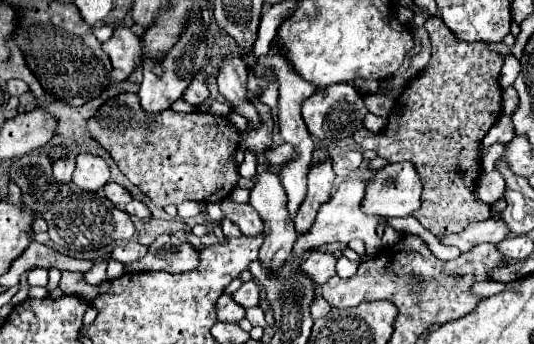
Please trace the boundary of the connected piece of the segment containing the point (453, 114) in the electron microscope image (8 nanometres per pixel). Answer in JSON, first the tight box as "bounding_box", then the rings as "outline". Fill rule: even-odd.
{"bounding_box":[353,17,503,237],"outline":[[[429,17],[425,21],[425,29],[429,31],[431,39],[429,65],[415,79],[411,79],[403,93],[395,99],[391,115],[387,117],[385,131],[369,133],[365,129],[357,129],[353,133],[353,139],[361,149],[373,149],[389,163],[409,161],[415,165],[423,183],[423,195],[421,207],[413,213],[413,217],[435,237],[445,237],[463,231],[469,223],[485,221],[491,217],[491,207],[475,195],[475,187],[481,175],[481,141],[501,115],[499,73],[503,67],[503,57],[483,41],[459,41],[455,33],[447,29],[441,17]]]}

